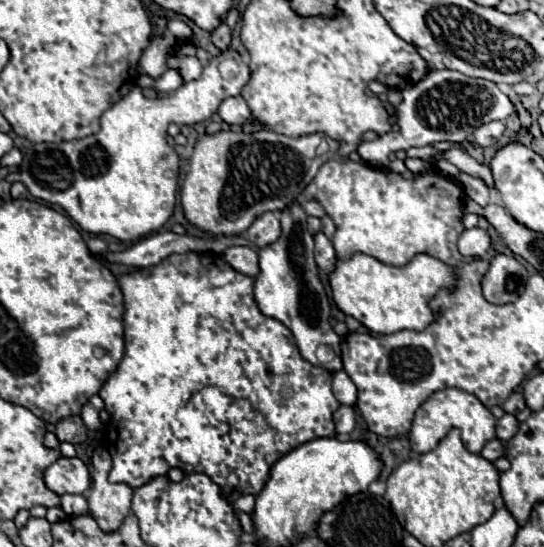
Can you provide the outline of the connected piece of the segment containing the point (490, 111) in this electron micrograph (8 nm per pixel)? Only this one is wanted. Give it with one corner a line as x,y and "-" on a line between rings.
440,69
430,71
422,81
416,85
410,85
402,91
402,103
396,108
398,131
390,131
376,141
362,141
358,145
358,155
364,163
370,163
372,167
388,167
390,159
388,155
400,149
410,147
424,147
438,141
464,141
468,139
480,125
500,119
504,121
512,111
510,99
492,83
486,79
476,79
462,75
460,71

